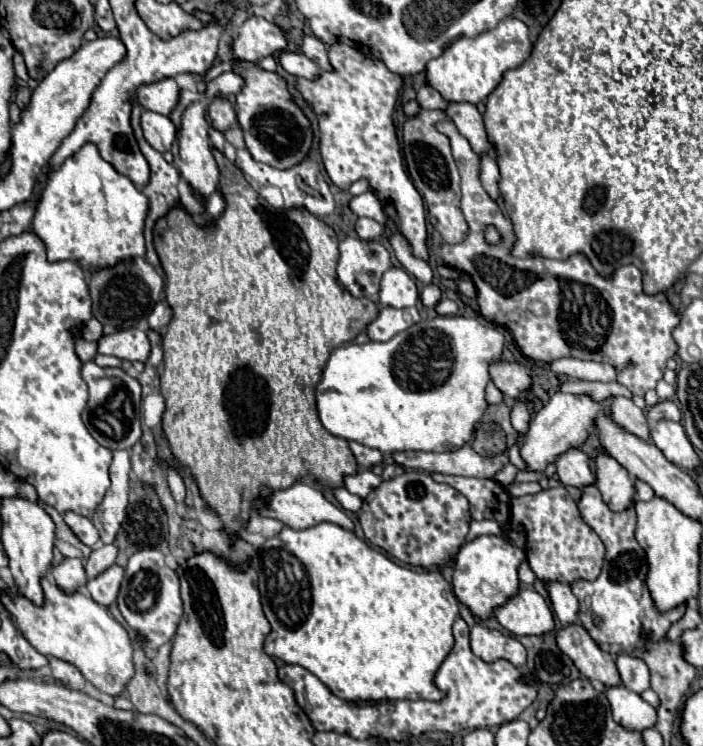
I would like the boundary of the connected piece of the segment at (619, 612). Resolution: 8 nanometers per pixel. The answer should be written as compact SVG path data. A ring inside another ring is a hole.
M587 484L583 488L583 496L577 502L579 514L583 522L597 532L603 540L607 554L605 554L605 570L595 582L589 580L575 580L571 584L573 594L579 600L579 622L589 632L589 636L599 646L617 646L617 648L603 648L603 650L633 650L643 648L649 642L661 640L669 626L679 622L685 614L685 604L671 608L669 612L661 612L649 594L645 584L645 576L649 572L649 564L645 560L645 550L635 540L635 508L629 506L623 512L613 512L601 498L601 492L595 484Z

